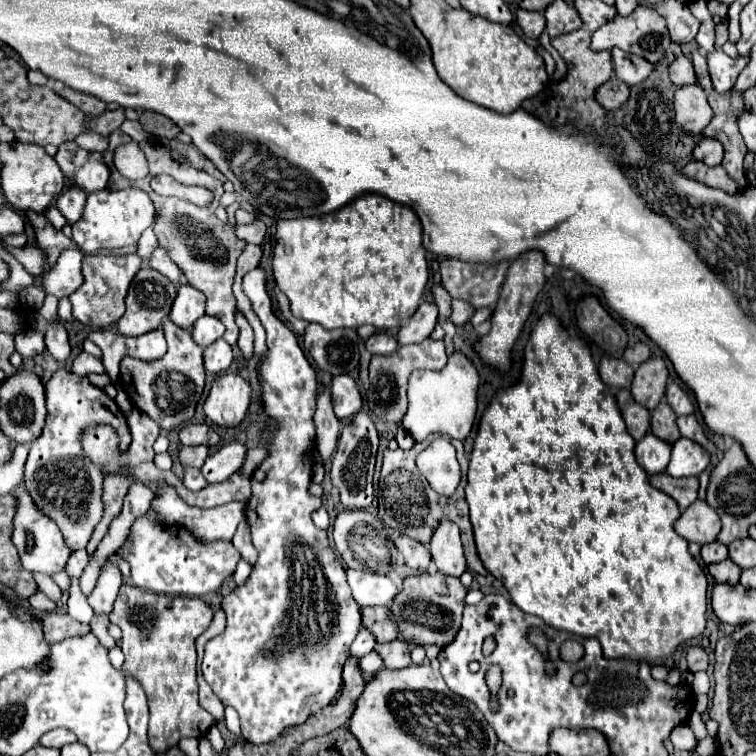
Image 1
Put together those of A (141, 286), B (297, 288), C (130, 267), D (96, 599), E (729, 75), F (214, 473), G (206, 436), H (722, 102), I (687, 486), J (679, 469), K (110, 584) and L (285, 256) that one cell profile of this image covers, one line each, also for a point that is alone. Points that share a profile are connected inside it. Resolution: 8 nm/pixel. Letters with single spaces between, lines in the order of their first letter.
A
B L
C
D K
E
F
G
H
I
J

